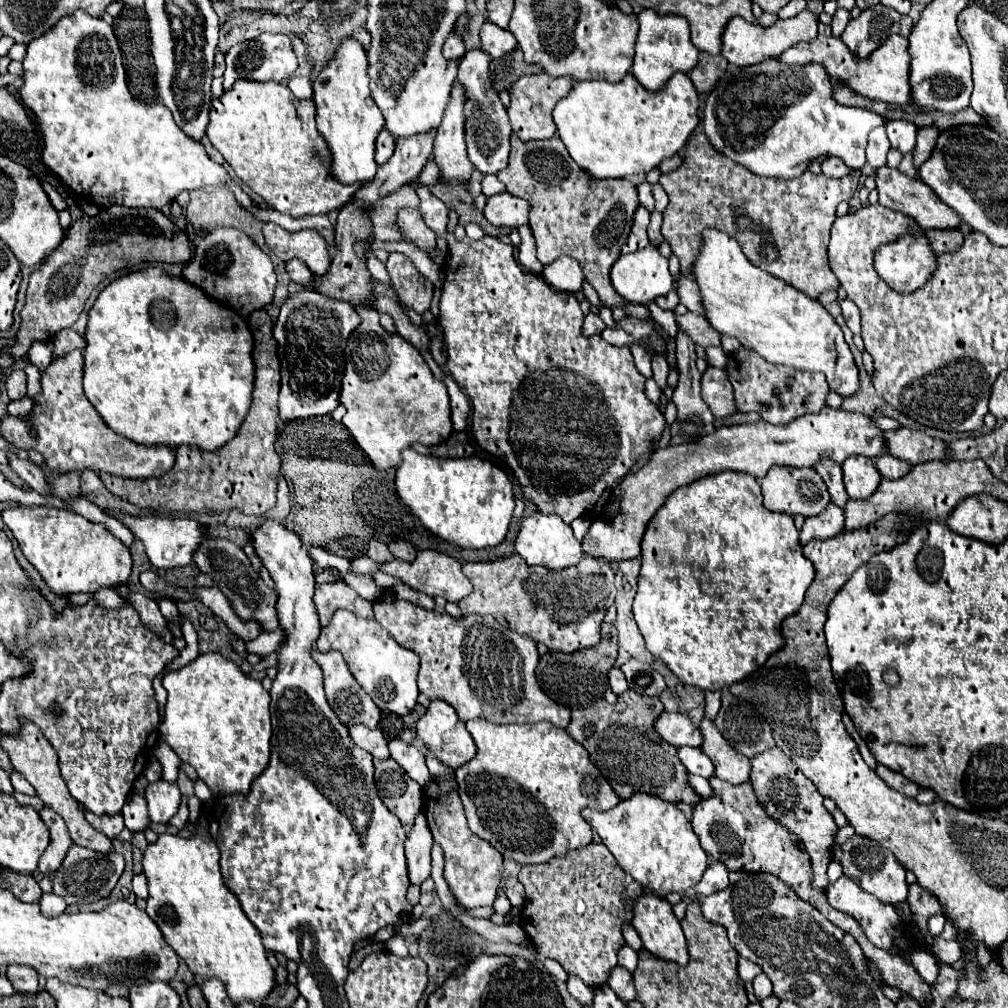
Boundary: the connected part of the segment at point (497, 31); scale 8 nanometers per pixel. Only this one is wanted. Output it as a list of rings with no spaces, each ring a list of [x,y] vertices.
[[[485,21],[485,25],[481,27],[481,47],[485,53],[489,53],[493,59],[513,51],[517,47],[517,39],[511,35],[509,29],[501,29],[501,27],[495,27],[493,23]]]

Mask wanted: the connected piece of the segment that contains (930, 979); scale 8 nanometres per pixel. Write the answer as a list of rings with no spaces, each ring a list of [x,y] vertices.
[[[915,949],[915,951],[911,951],[909,958],[911,965],[917,969],[917,973],[919,973],[929,985],[933,985],[935,979],[937,979],[937,975],[939,975],[939,963],[935,961],[935,957],[933,957],[931,953],[927,953],[927,951]]]

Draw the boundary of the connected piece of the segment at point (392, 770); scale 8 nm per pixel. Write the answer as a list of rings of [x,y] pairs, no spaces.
[[[393,759],[375,761],[375,783],[385,807],[411,827],[423,805],[421,787]]]

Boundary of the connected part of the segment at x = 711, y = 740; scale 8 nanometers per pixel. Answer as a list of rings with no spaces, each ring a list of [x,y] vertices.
[[[703,719],[699,729],[703,731],[703,753],[715,763],[715,777],[729,781],[733,785],[747,783],[751,761],[745,755],[739,755],[719,733],[711,719]]]

